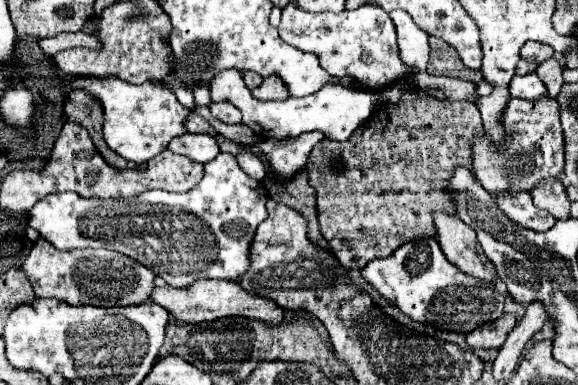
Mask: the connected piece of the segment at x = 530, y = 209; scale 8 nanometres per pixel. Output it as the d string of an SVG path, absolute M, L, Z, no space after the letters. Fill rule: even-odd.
M506 190L494 194L494 200L498 208L514 222L530 230L550 230L552 224L556 222L554 216L548 216L548 212L536 208L532 204L532 196L528 190Z

